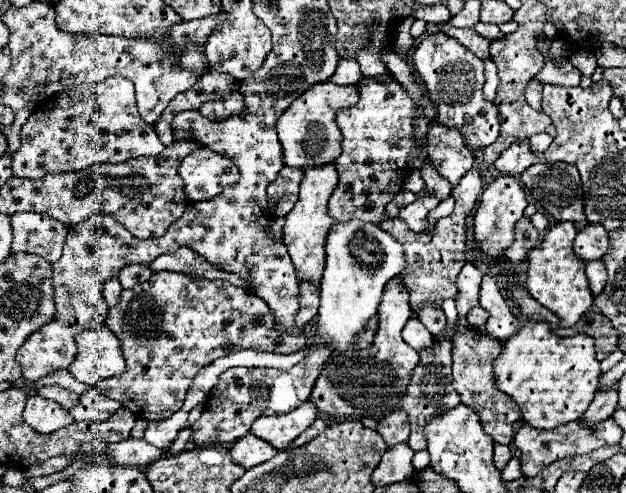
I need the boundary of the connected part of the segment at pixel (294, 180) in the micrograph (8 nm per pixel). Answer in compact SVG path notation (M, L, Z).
M282 168L278 178L268 186L268 208L274 218L286 218L298 200L298 188L304 172L298 168Z

